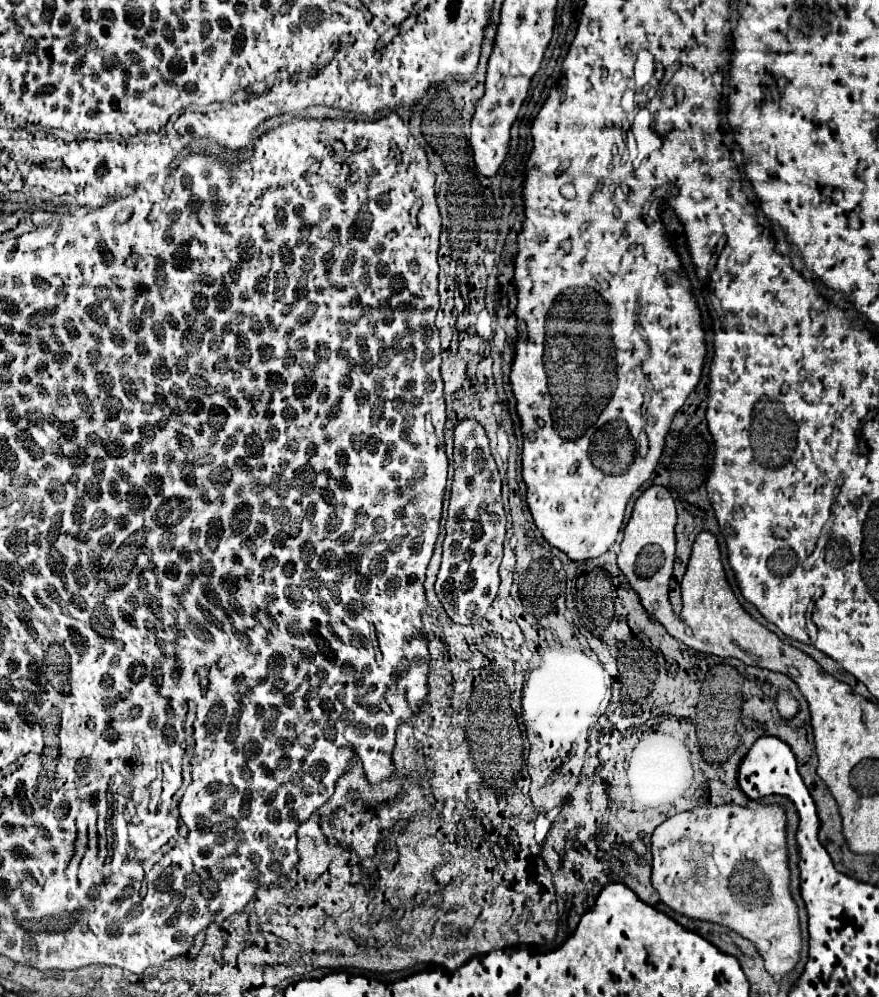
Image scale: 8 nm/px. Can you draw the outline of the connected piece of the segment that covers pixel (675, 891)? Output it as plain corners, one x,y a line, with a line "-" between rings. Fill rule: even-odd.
781,804
757,806
703,806
689,812
675,814
659,824
651,836
653,850
653,888
661,900
675,912
727,926
751,940
765,960
767,972
781,980
799,960
801,928
799,908
791,896
789,856
787,856
787,816

